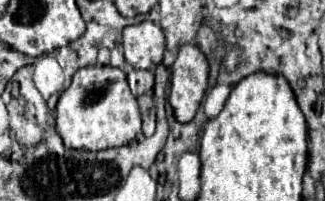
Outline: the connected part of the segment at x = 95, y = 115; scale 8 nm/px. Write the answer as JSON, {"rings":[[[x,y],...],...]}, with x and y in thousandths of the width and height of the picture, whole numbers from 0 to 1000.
{"rings":[[[252,333],[234,353],[222,423],[185,473],[172,522],[172,652],[203,731],[314,751],[388,721],[431,662],[431,542],[406,473],[388,363],[357,333]]]}

